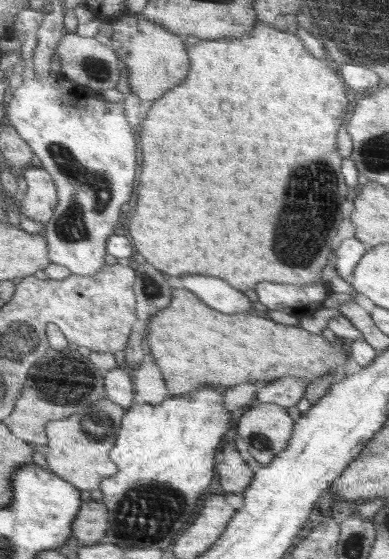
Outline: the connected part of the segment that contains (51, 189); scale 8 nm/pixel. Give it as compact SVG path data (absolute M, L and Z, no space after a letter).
M32 166L25 172L25 178L29 187L21 202L21 210L26 216L46 224L59 206L57 184L43 167Z

